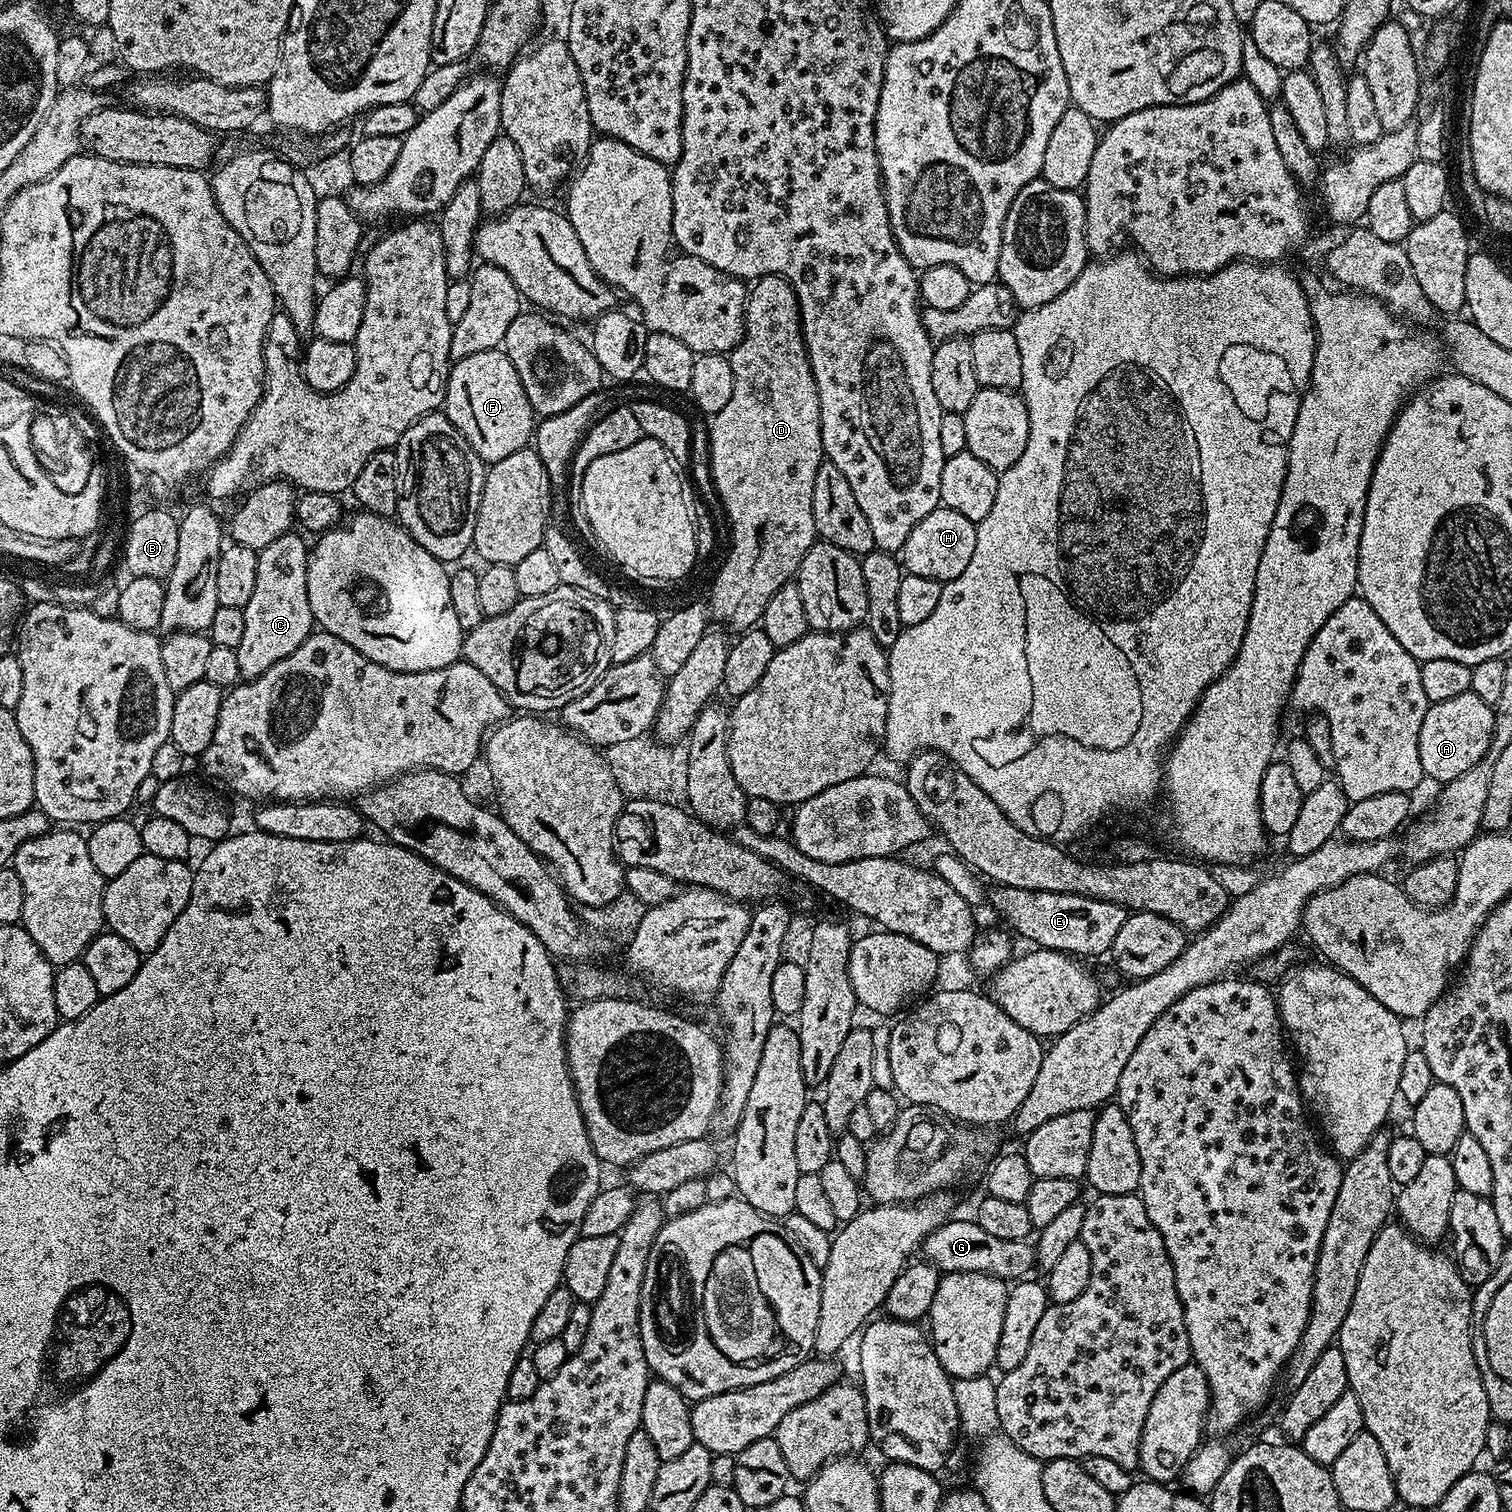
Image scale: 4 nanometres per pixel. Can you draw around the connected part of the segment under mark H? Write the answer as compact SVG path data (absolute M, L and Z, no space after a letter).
M946 507L935 508L926 518L910 530L910 538L906 538L902 549L902 567L907 574L918 574L922 578L934 578L947 582L958 578L970 558L974 558L976 545L976 524L970 518L962 518L958 510Z

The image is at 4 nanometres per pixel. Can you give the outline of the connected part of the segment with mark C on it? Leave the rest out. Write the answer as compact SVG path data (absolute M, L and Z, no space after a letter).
M293 530L274 538L270 546L258 553L258 583L254 585L254 595L244 607L246 618L242 642L238 642L238 670L244 680L256 680L274 662L294 654L302 642L312 635L314 621L310 610L310 598L306 594L306 570L308 569L309 545L304 545L305 537Z

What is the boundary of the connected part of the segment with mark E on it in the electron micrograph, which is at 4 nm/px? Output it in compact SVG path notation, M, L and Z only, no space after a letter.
M996 886L991 890L993 906L1008 919L1007 927L1016 936L1018 934L1022 939L1029 940L1029 945L1037 948L1067 952L1077 958L1111 953L1114 938L1118 938L1122 922L1126 922L1130 915L1128 909L1114 902L1102 902L1078 894L1031 892L1003 886Z

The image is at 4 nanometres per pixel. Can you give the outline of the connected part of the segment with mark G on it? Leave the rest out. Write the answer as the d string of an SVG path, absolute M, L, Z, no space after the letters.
M949 1218L943 1224L939 1224L924 1239L922 1256L927 1263L936 1265L944 1274L977 1272L1005 1282L1019 1282L1031 1273L1028 1271L1036 1268L1036 1250L1028 1240L998 1238L995 1234L982 1230L982 1226L978 1226L972 1218Z

